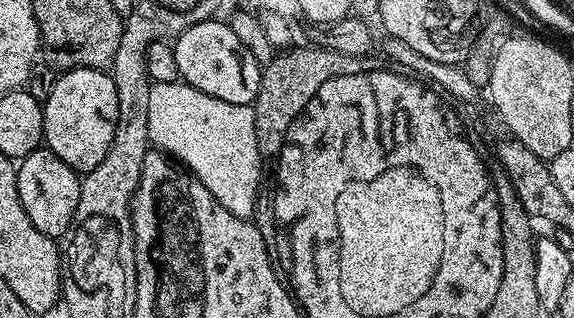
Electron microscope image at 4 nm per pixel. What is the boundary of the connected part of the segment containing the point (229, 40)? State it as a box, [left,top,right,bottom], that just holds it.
[172,20,262,105]

